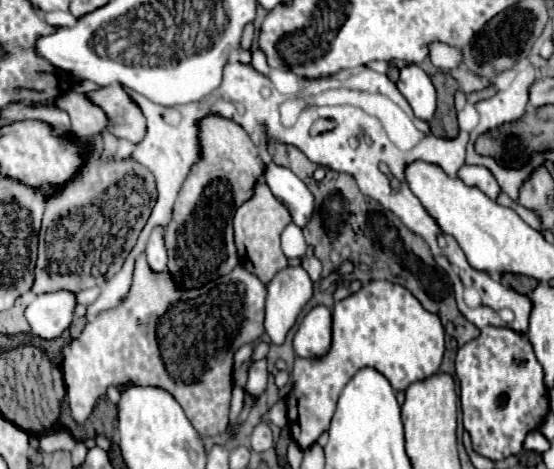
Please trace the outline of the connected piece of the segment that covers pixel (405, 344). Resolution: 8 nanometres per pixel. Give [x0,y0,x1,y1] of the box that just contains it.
[287,282,445,450]

